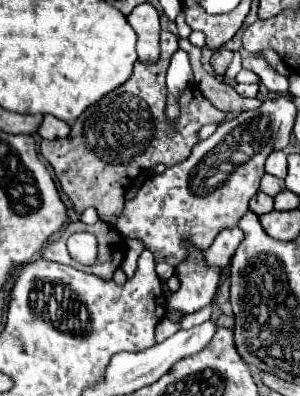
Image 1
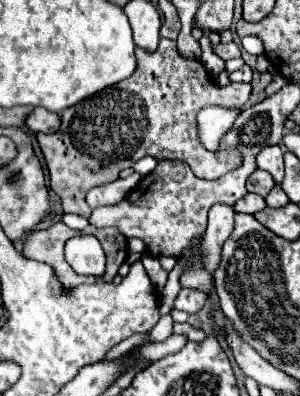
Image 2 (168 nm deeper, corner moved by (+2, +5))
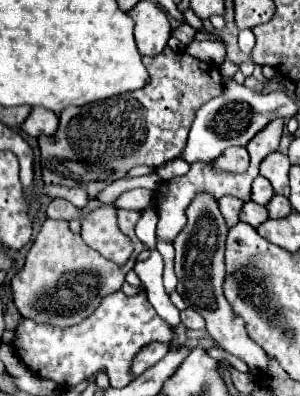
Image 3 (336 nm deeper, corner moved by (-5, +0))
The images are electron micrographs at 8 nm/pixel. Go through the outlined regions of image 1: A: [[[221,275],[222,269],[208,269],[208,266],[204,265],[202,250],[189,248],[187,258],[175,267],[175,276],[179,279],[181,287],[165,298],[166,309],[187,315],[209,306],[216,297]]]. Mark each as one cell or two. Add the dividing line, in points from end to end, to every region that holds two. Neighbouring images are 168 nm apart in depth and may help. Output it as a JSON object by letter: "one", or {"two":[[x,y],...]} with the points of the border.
{"A":"one"}

